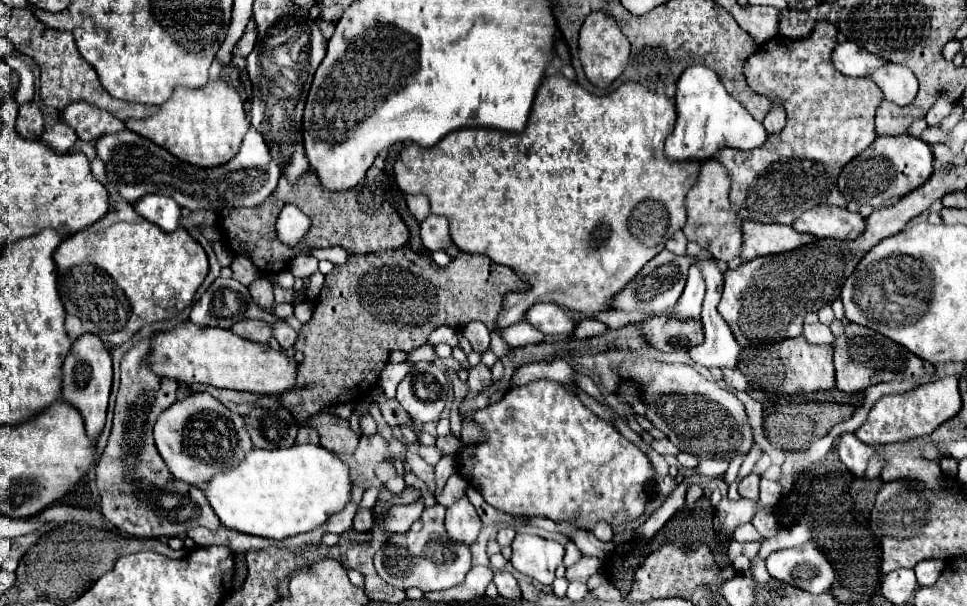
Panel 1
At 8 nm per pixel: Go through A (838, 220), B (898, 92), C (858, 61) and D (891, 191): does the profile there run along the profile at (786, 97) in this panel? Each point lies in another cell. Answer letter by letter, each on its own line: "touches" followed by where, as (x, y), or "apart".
A: touches (805, 211)
B: touches (877, 86)
C: touches (839, 70)
D: touches (853, 158)

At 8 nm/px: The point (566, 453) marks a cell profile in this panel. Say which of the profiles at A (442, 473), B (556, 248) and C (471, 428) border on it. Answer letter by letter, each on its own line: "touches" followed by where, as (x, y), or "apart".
A: touches (455, 462)
B: apart
C: touches (484, 433)

